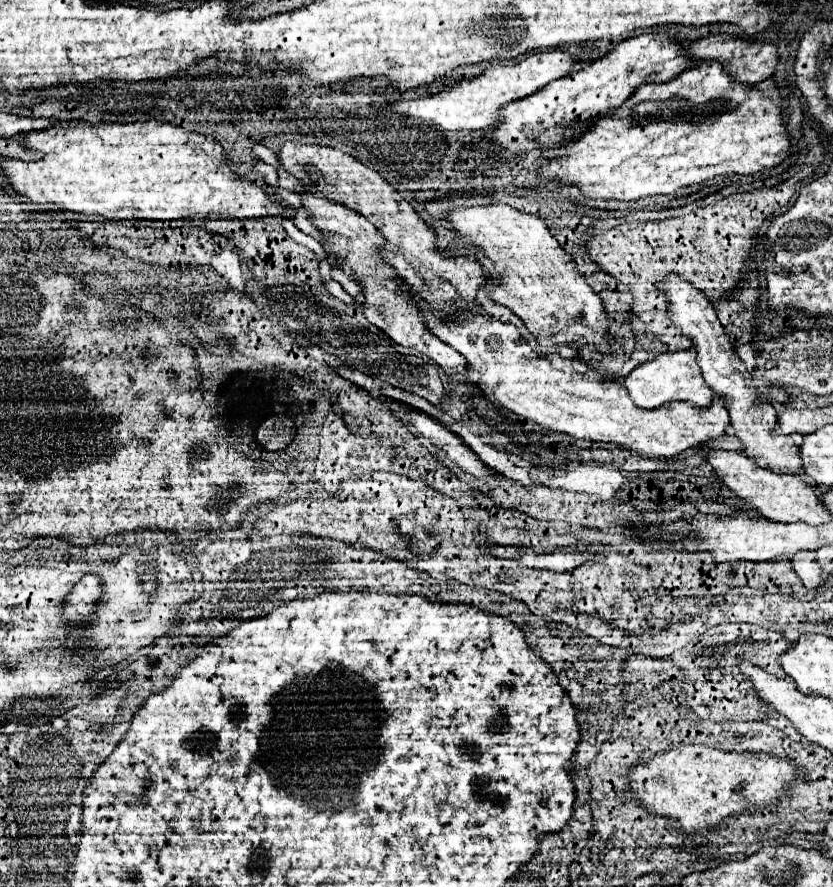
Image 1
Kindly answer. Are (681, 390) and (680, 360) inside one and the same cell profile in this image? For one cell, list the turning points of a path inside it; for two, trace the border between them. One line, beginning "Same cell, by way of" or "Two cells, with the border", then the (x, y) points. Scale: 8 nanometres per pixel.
Same cell, by way of (681, 376)

